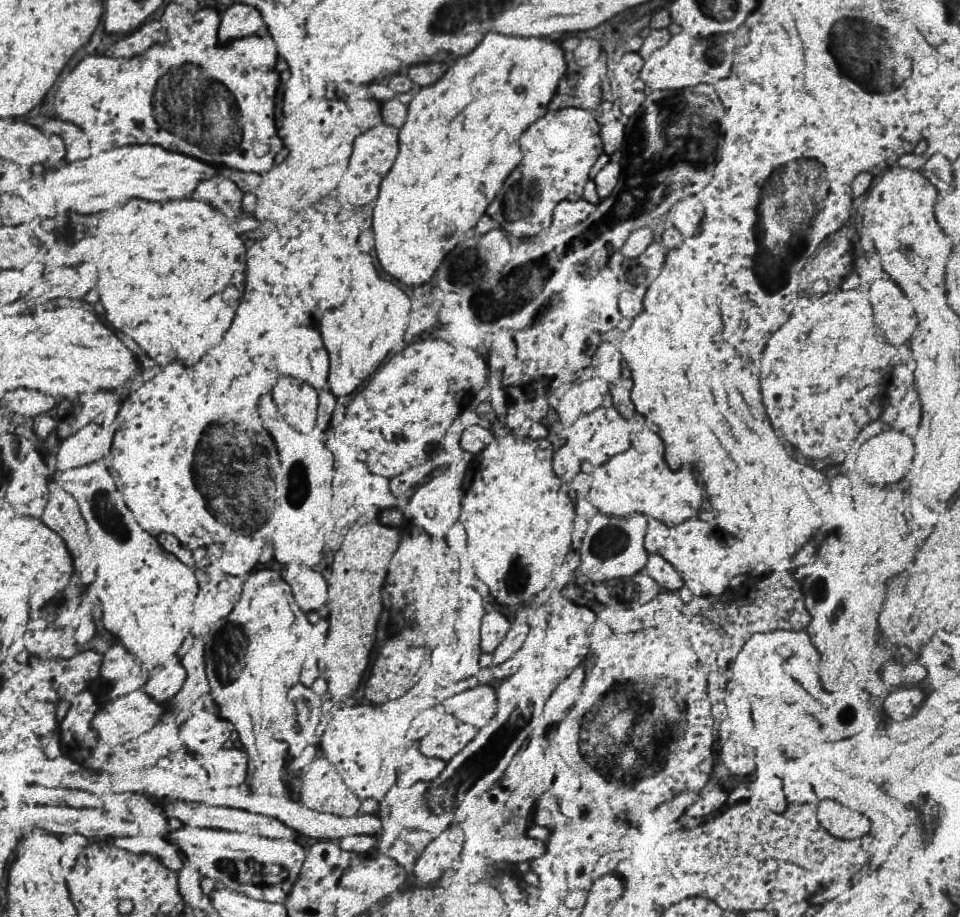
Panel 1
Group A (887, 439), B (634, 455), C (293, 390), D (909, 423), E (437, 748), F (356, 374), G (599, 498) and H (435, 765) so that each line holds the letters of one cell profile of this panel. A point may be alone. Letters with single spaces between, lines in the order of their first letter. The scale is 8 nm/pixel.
A
B G
C
D
E
F
H

